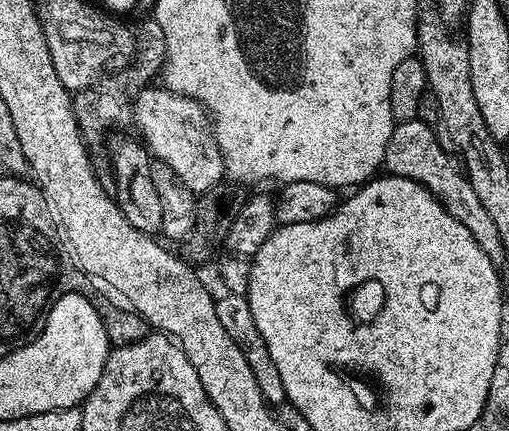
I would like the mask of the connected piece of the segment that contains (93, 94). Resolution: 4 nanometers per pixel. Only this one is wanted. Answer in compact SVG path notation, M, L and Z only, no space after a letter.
M147 18L147 21L140 26L139 32L134 33L135 51L133 61L135 60L135 73L131 76L131 84L125 77L108 75L98 82L86 88L84 92L76 92L73 96L75 106L75 117L79 123L79 133L83 136L83 143L88 149L96 150L108 139L107 131L111 127L119 128L123 123L130 121L133 116L133 97L148 87L151 80L160 75L163 63L167 60L167 43L165 42L165 30L155 19Z

